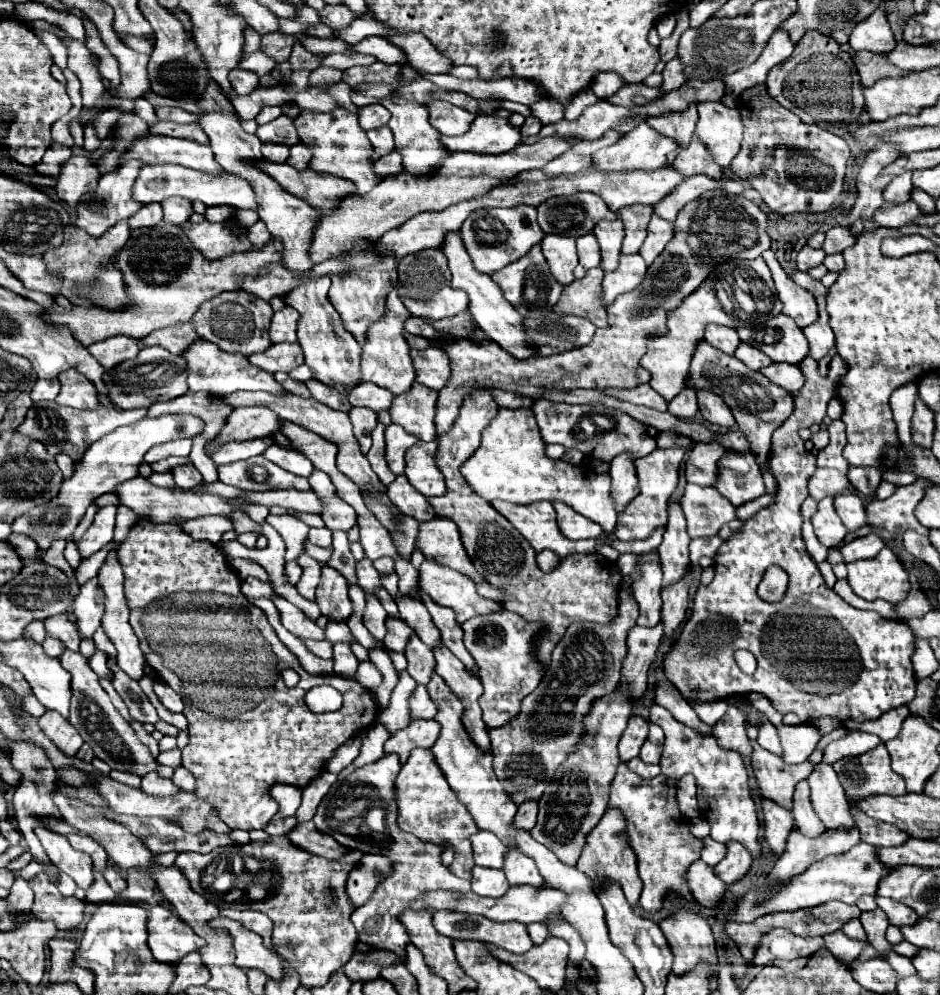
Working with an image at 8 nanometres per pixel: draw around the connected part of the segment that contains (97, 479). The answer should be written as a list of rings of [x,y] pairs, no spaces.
[[[162,415],[156,419],[144,417],[138,423],[118,427],[116,431],[112,431],[110,435],[104,435],[102,439],[98,439],[96,443],[92,443],[88,447],[82,461],[78,461],[74,465],[74,475],[62,483],[58,497],[54,497],[50,503],[46,503],[42,507],[34,507],[26,515],[22,515],[22,519],[16,519],[12,525],[12,531],[28,533],[30,537],[34,537],[38,541],[38,547],[46,551],[52,545],[52,541],[68,539],[72,535],[76,525],[82,521],[90,501],[98,499],[102,493],[112,491],[116,485],[120,485],[128,479],[134,479],[138,475],[136,469],[142,463],[144,453],[150,447],[154,447],[158,443],[166,443],[166,441],[184,439],[184,437],[192,439],[192,437],[200,435],[202,429],[204,429],[202,419],[192,417],[192,415]]]

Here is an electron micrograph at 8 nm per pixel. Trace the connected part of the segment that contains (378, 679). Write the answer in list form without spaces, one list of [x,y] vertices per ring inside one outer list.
[[[360,663],[358,673],[356,673],[358,683],[362,683],[364,687],[370,687],[370,691],[374,691],[380,683],[382,683],[382,675],[378,673],[378,669],[374,669],[370,663]]]

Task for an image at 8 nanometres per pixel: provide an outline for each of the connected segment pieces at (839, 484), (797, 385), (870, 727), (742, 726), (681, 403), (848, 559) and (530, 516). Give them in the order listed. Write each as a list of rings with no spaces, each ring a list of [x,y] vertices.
[[[816,469],[808,481],[810,497],[816,501],[824,499],[826,495],[834,495],[834,497],[842,495],[848,489],[850,489],[850,481],[834,469]]]
[[[772,363],[770,367],[762,369],[762,373],[774,381],[776,385],[784,387],[790,393],[798,393],[806,381],[804,373],[800,371],[798,365],[790,365],[790,363]]]
[[[902,705],[902,707],[896,707],[896,709],[890,709],[888,713],[880,715],[878,719],[872,719],[872,721],[864,721],[864,723],[856,723],[856,721],[844,721],[844,725],[848,729],[862,729],[862,731],[868,731],[868,733],[874,733],[878,735],[882,741],[888,741],[892,739],[894,733],[900,731],[900,725],[904,723],[904,719],[910,715],[908,707]]]
[[[728,707],[724,717],[714,727],[714,737],[724,751],[736,751],[750,757],[750,739],[746,737],[746,719],[736,707]]]
[[[694,389],[682,391],[678,397],[674,397],[674,399],[668,403],[668,411],[670,411],[674,417],[680,417],[680,419],[692,419],[692,417],[698,413],[696,391],[694,391]]]
[[[868,533],[864,537],[858,537],[850,543],[844,543],[840,547],[840,555],[844,559],[844,563],[852,563],[858,559],[872,559],[880,553],[880,549],[884,547],[882,539],[876,533]]]
[[[494,501],[492,507],[502,513],[536,549],[556,551],[560,557],[572,553],[592,553],[594,541],[572,541],[564,537],[556,525],[556,511],[550,501],[538,501],[530,505],[514,505],[506,501]]]

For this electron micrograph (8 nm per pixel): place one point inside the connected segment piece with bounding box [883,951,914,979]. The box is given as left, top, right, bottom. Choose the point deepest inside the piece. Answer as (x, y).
(902, 965)

